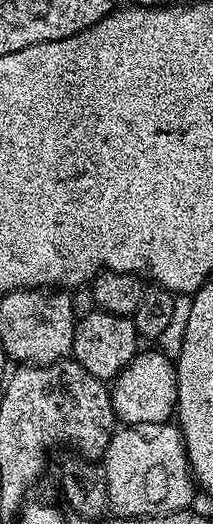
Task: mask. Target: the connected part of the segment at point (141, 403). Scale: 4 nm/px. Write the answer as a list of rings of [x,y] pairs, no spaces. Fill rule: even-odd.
[[[146,348],[135,353],[109,386],[115,418],[126,427],[157,427],[169,422],[178,407],[178,371],[175,362],[157,348]]]

